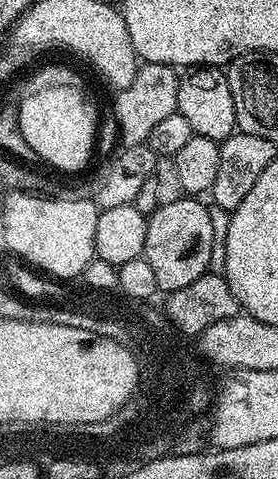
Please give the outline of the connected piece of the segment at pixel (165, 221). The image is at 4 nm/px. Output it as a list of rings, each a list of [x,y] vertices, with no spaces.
[[[183,197],[179,201],[171,201],[171,205],[161,205],[148,216],[147,241],[143,257],[147,265],[155,273],[155,281],[162,292],[168,293],[175,289],[183,289],[183,285],[191,285],[191,281],[199,281],[209,270],[209,262],[213,259],[213,215],[214,212],[201,204],[197,197]]]

